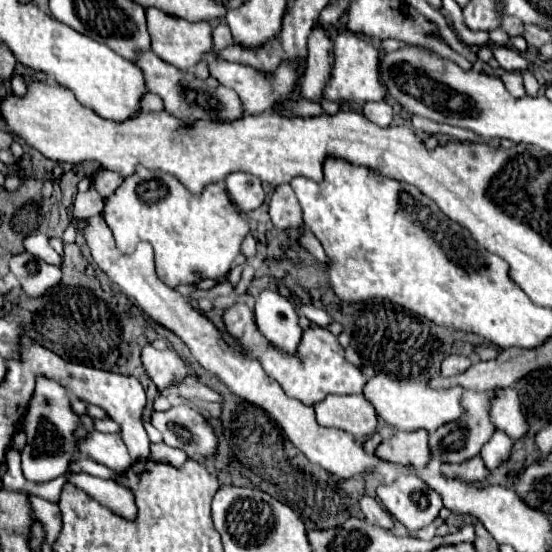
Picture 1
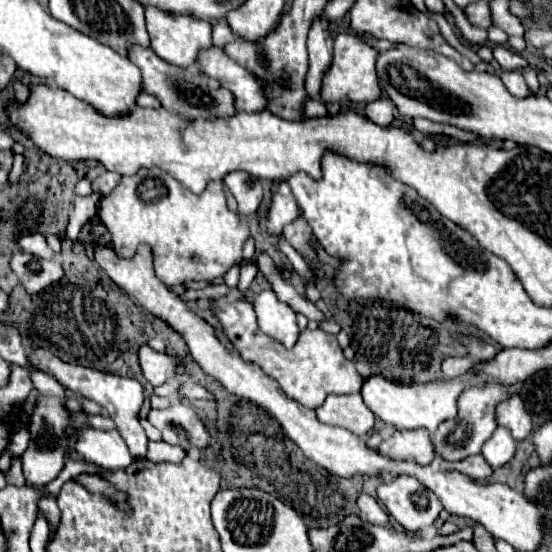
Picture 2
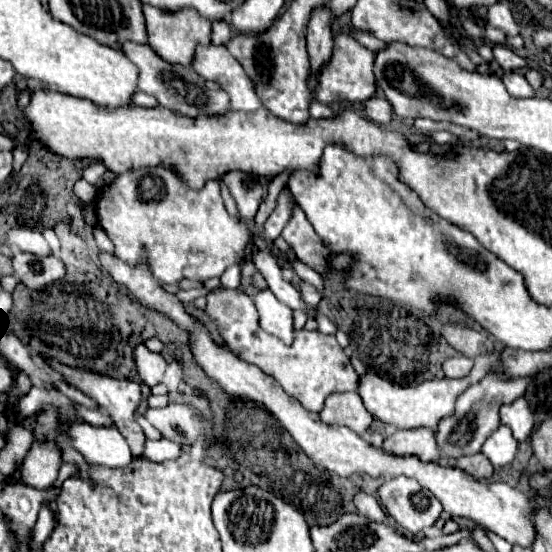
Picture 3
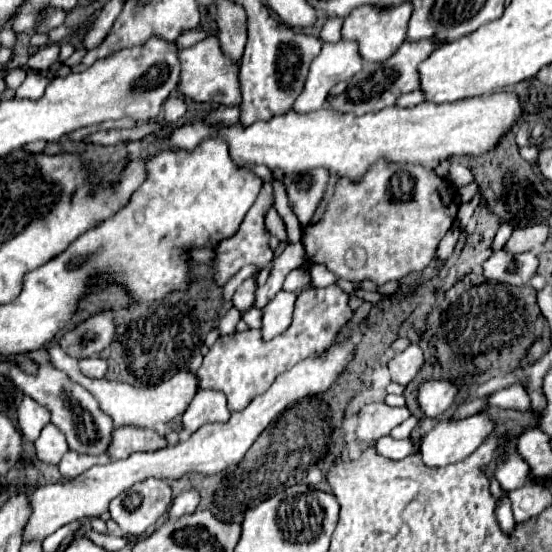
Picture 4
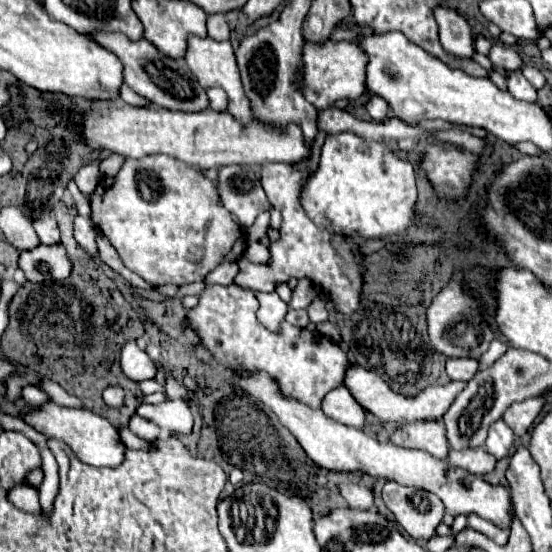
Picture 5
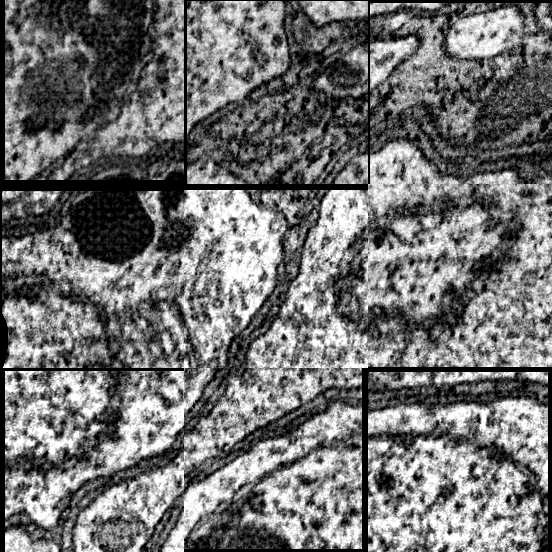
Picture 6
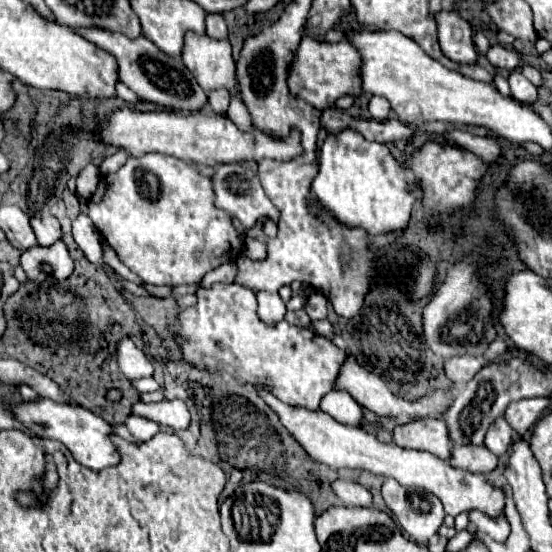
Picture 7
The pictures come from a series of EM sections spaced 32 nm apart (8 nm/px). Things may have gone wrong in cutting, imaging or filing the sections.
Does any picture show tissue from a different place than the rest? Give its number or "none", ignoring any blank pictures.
6

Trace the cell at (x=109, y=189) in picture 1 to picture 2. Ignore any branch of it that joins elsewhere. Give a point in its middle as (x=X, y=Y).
(x=105, y=184)

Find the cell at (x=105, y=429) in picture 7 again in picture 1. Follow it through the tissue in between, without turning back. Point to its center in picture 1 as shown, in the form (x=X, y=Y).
(x=108, y=448)

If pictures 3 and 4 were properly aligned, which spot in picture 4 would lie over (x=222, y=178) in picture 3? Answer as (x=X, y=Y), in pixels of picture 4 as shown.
(x=329, y=178)

